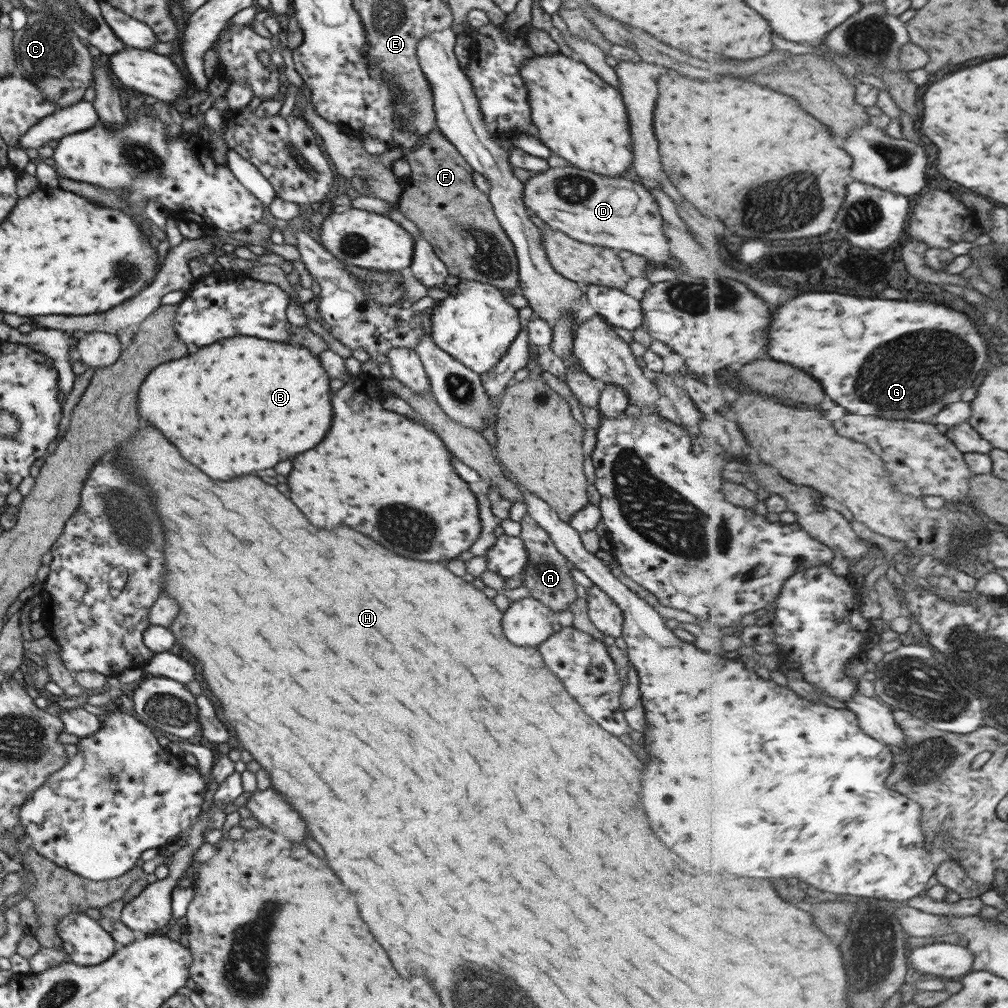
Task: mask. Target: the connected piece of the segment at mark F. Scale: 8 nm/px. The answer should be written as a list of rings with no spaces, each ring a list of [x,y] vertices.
[[[434,129],[427,134],[427,140],[405,157],[408,182],[400,194],[398,209],[416,223],[422,236],[432,245],[432,250],[444,261],[462,274],[466,281],[480,281],[500,289],[515,289],[519,286],[518,261],[512,241],[500,226],[493,212],[488,193],[476,188],[474,170],[467,164],[457,148],[440,132]]]

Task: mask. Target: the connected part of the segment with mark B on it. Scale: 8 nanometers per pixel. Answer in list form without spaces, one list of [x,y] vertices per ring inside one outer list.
[[[228,338],[200,348],[196,354],[164,362],[144,379],[138,391],[138,412],[158,428],[192,464],[216,480],[232,480],[258,470],[268,470],[280,460],[314,448],[332,422],[328,376],[302,346],[264,342],[260,338]]]

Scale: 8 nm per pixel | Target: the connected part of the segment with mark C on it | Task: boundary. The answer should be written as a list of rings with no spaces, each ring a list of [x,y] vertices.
[[[31,12],[27,23],[15,32],[13,46],[19,66],[14,77],[24,78],[38,86],[39,92],[60,109],[76,105],[83,100],[87,88],[93,86],[93,59],[86,44],[76,36],[66,22],[46,12]]]

